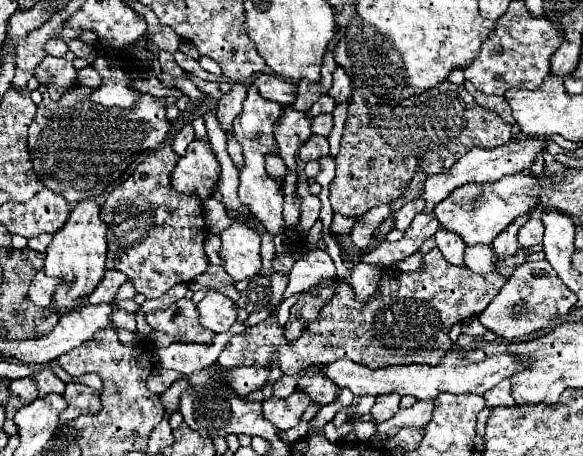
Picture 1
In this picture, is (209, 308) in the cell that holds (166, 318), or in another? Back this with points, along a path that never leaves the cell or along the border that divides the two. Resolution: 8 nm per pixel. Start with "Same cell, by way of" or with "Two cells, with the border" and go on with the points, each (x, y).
Two cells, with the border (197, 305), (197, 310), (199, 311), (199, 322), (203, 326), (205, 326), (206, 329), (210, 329), (210, 331), (214, 331), (214, 333), (217, 334)

